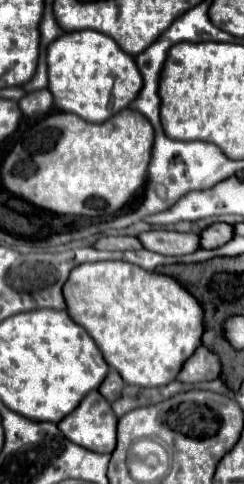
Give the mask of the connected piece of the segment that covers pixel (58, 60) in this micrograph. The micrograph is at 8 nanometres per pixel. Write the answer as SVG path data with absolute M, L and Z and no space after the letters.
M96 30L62 34L48 48L48 90L54 94L54 108L72 112L86 122L106 122L138 96L144 86L134 56L126 54L110 36Z

